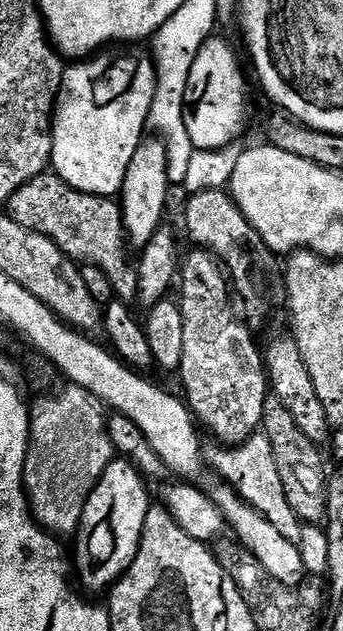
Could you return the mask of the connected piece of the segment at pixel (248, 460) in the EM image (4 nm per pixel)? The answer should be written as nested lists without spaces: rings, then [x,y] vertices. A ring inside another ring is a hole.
[[[256,434],[243,444],[235,447],[215,446],[205,456],[206,463],[215,467],[220,481],[226,482],[238,492],[250,508],[256,508],[269,523],[276,528],[289,542],[299,544],[305,527],[299,515],[289,506],[289,498],[285,498],[285,486],[281,486],[281,474],[277,470],[277,458],[273,454],[272,437],[267,434]]]

